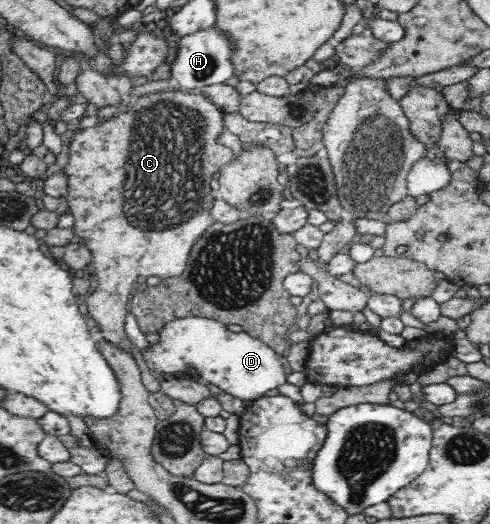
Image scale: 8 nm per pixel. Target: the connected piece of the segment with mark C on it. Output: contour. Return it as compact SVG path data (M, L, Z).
M180 90L158 91L156 94L146 94L138 98L137 103L133 107L125 107L125 111L118 111L118 116L106 122L97 124L88 129L82 129L74 132L71 142L71 150L68 164L65 167L64 173L68 177L68 194L65 195L66 201L69 205L69 213L74 217L73 232L74 236L80 238L80 244L86 246L91 253L92 273L96 274L98 287L85 296L85 304L88 309L88 316L93 317L98 323L98 327L102 330L103 340L117 344L120 348L126 351L132 348L132 342L127 338L124 330L126 318L126 306L130 301L128 294L132 290L132 283L137 280L139 276L149 278L156 276L162 279L172 279L180 276L185 272L186 266L189 264L190 254L194 243L202 237L202 234L214 224L211 218L211 208L218 197L217 192L212 190L210 183L214 172L218 172L225 164L232 160L232 149L226 145L222 145L218 141L219 136L225 128L224 121L225 113L220 110L210 98L203 92L194 92Z

